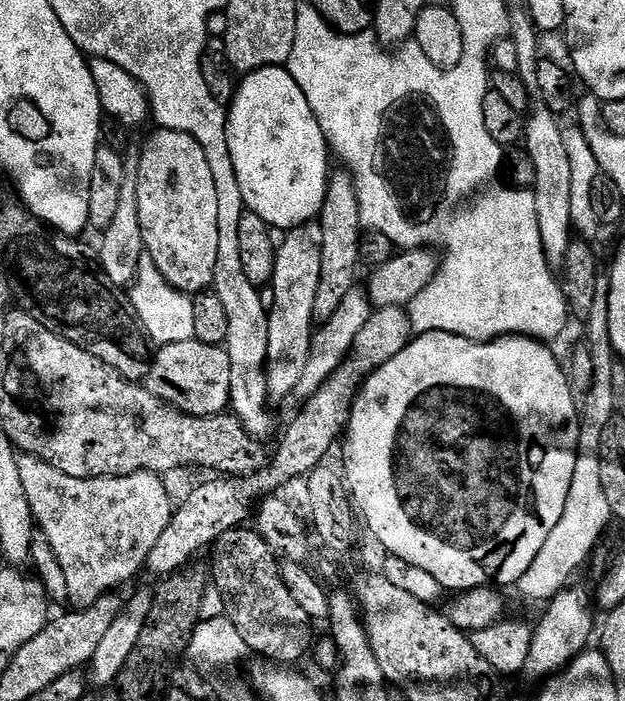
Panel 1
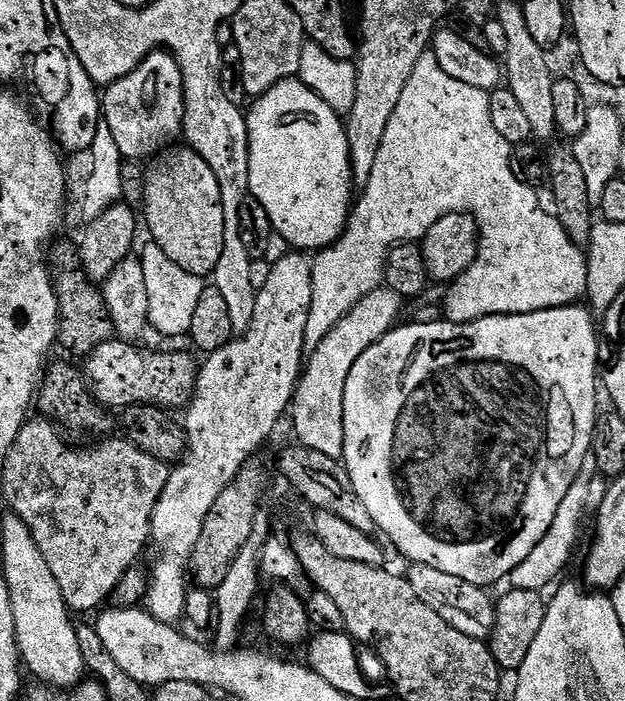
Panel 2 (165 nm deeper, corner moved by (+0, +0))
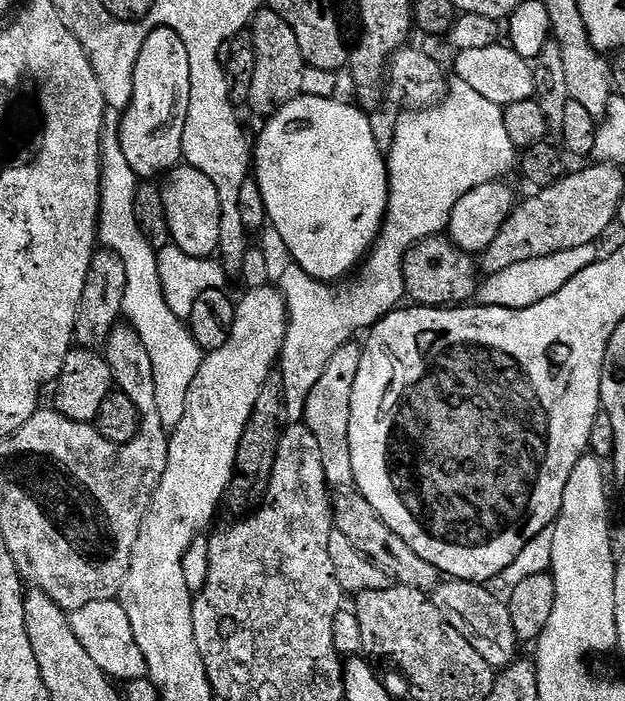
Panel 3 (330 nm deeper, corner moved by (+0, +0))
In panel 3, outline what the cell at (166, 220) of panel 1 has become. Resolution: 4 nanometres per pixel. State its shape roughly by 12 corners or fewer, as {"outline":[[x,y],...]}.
{"outline":[[184,162],[163,177],[171,243],[220,251],[218,186]]}

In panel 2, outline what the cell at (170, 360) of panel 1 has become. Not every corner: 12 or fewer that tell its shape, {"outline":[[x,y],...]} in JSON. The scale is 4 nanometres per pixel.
{"outline":[[113,338],[82,372],[105,410],[187,409],[198,360]]}

